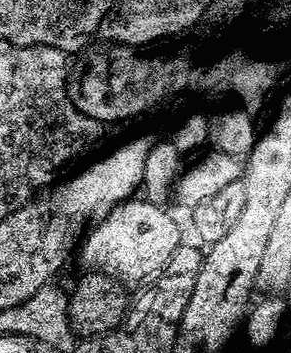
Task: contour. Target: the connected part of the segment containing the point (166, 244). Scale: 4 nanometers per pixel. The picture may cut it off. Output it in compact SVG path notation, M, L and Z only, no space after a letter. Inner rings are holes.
M133 197L125 203L120 203L111 212L95 224L96 229L89 233L80 247L80 263L83 270L98 275L108 275L117 279L122 285L128 283L147 284L160 276L172 260L174 253L182 245L180 227L170 212L159 203L149 203L140 197Z

